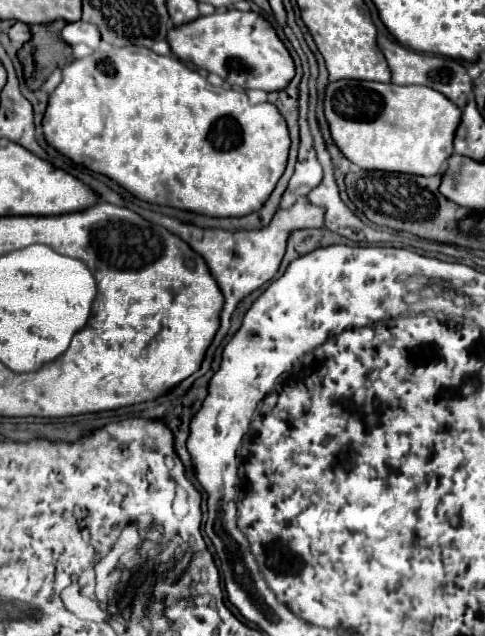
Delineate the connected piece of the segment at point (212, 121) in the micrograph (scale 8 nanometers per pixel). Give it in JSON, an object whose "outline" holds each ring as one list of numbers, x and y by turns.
{"outline":[[101,34,100,46,96,50,90,48,88,44,84,44,84,42,70,47,72,48,72,64,68,64,64,68,62,82,50,94,50,102,48,102,48,108,46,108,46,114,44,114,44,122,42,122,46,140,58,152,62,152,64,156,72,158,78,164,84,164,86,168,90,168,94,172,100,172,100,174,116,180,128,192,132,192,136,198,142,198,142,200,152,202,152,204,174,206,174,208,192,210,192,212,198,212,198,214,218,216,220,218,220,216,244,216,244,214,248,214,248,202,266,202,268,200,268,196,272,194,276,182,280,180,280,176,286,170,288,148,290,148,290,134,288,134,286,120,282,118,280,110,267,100,267,94,270,92,264,92,264,90,258,90,258,88,236,88,236,86,230,86,218,74,208,72,206,66,198,68,196,64,192,64,192,60,184,62,178,56,174,58,174,52,170,56,164,56,164,54,152,52,152,48,146,48,146,46,112,48,110,42,102,40]]}

